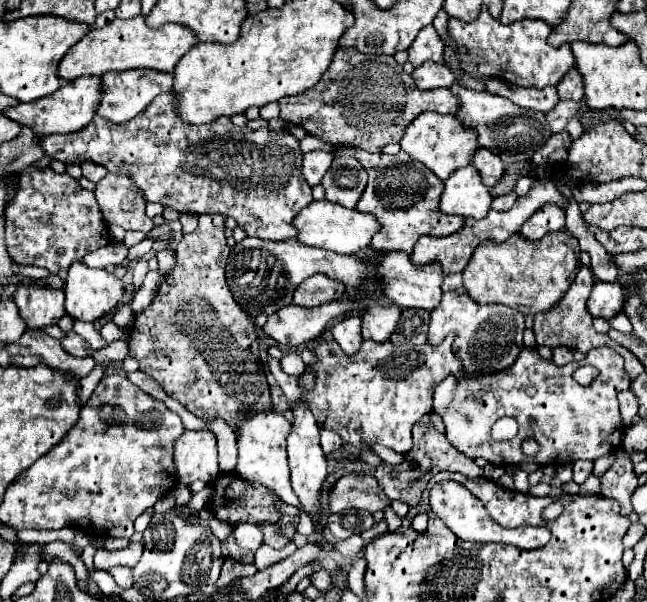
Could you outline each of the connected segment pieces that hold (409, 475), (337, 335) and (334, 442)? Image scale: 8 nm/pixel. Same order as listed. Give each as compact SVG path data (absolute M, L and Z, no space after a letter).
M428 413L426 417L422 417L414 429L412 429L412 435L414 435L414 445L412 449L406 453L404 457L404 463L400 465L380 465L376 469L376 479L380 483L380 487L384 489L384 493L390 497L390 499L398 499L398 501L406 501L410 507L418 505L420 501L420 495L428 483L428 479L440 471L458 471L462 475L466 475L468 479L480 479L482 477L482 469L470 461L466 455L462 455L456 447L452 447L446 439L446 429L444 429L444 423L442 419L438 419L436 413Z
M350 315L338 321L332 327L332 335L346 355L354 355L362 343L362 319L358 315Z
M328 429L320 431L320 445L326 456L339 449L342 445L342 439L338 433Z

